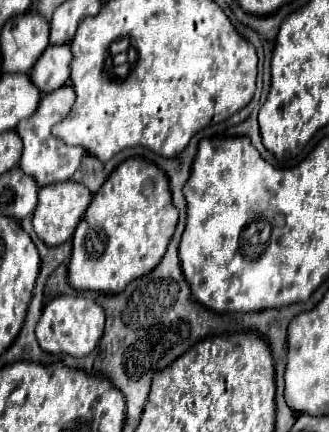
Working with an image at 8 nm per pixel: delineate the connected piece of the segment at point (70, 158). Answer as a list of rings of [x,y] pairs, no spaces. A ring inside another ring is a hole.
[[[63,85],[61,89],[55,89],[53,93],[43,95],[33,117],[27,117],[25,121],[21,121],[21,125],[17,125],[17,133],[23,139],[23,155],[21,155],[19,167],[25,173],[33,175],[39,187],[71,179],[81,163],[81,157],[85,155],[85,149],[69,147],[59,137],[53,135],[53,127],[69,115],[73,101],[75,101],[75,89],[71,85]]]

